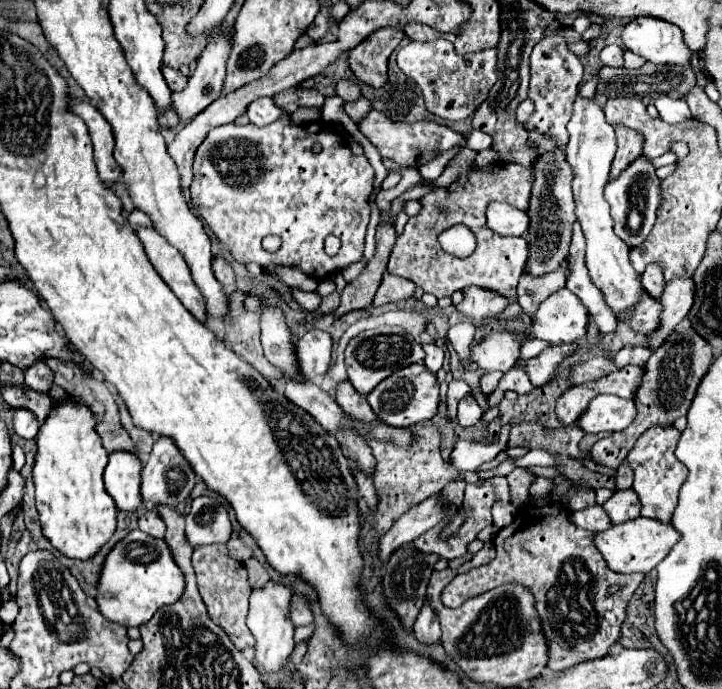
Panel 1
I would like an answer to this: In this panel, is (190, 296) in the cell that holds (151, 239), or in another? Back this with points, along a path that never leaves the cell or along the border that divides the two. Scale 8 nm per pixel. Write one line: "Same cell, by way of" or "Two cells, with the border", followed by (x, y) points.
Same cell, by way of (167, 270)

